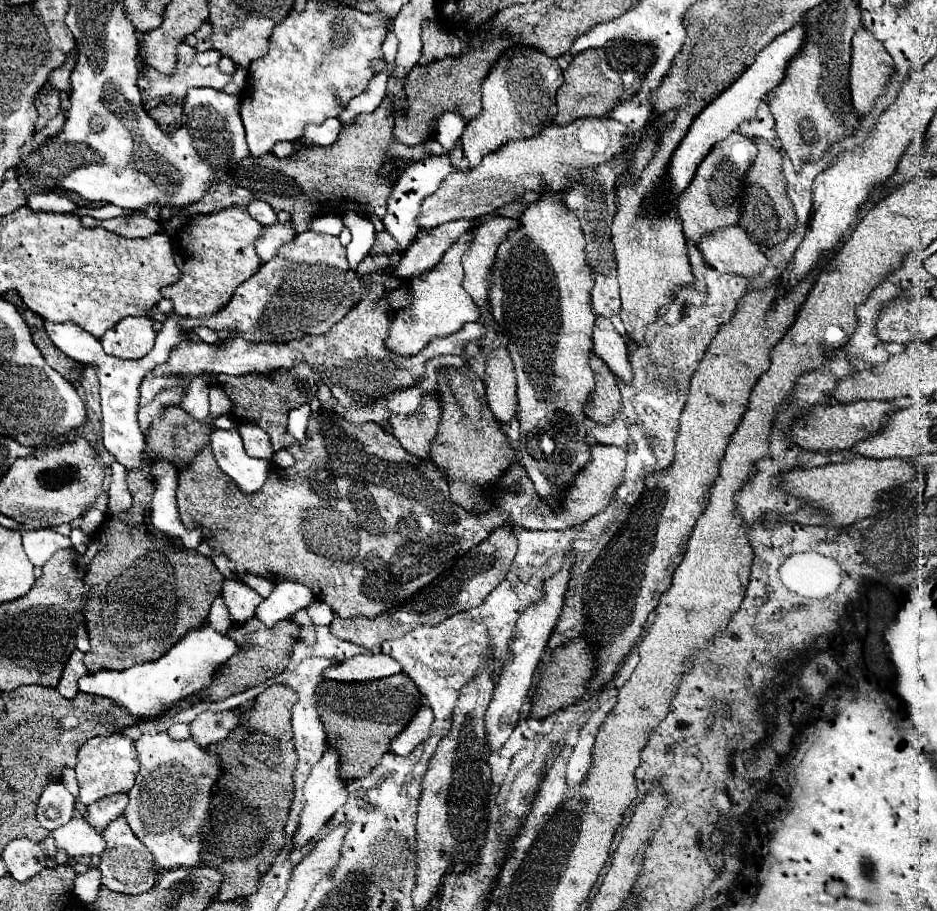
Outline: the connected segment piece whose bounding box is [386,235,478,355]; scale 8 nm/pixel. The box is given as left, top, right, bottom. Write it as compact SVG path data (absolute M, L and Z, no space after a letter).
M464 235L462 239L458 239L438 261L438 265L430 269L430 275L426 275L426 279L414 279L414 283L410 283L410 307L406 307L406 311L402 311L402 315L398 315L394 323L390 323L390 331L386 337L388 351L394 351L396 355L414 355L422 351L422 347L426 347L430 339L452 335L454 331L462 329L464 323L478 319L478 309L462 287L464 271L460 257L468 249L470 237L472 235Z

